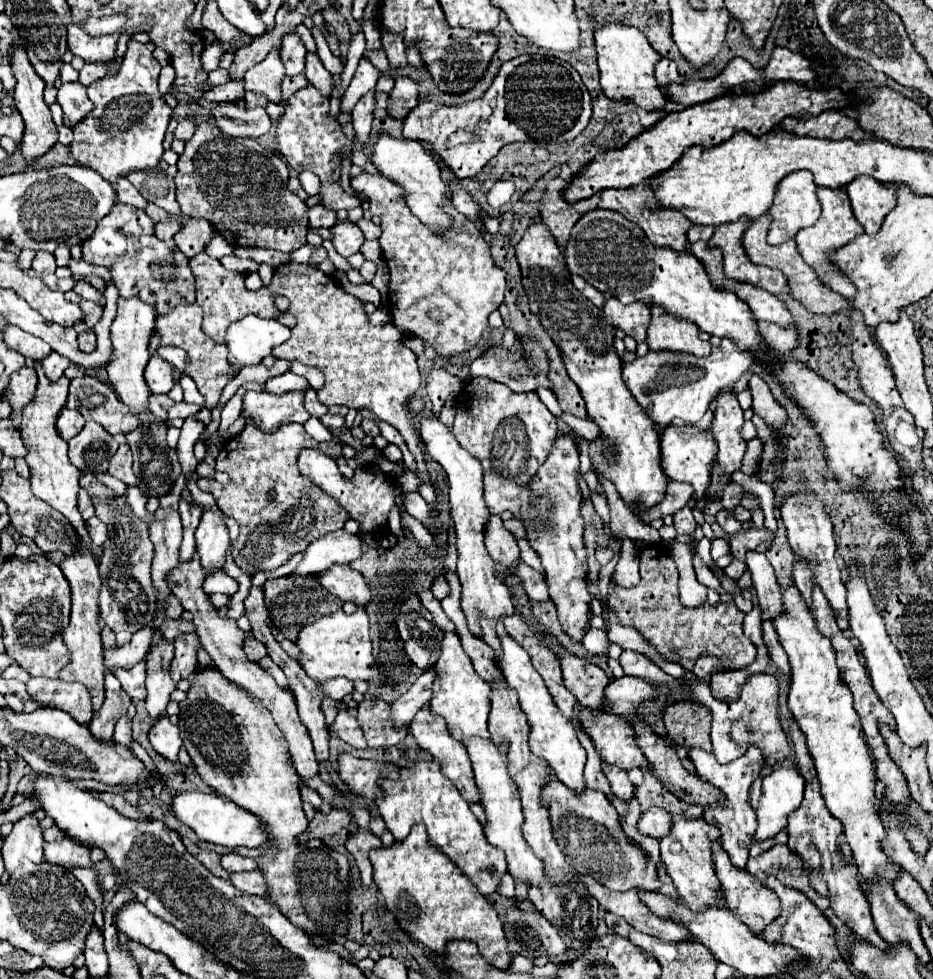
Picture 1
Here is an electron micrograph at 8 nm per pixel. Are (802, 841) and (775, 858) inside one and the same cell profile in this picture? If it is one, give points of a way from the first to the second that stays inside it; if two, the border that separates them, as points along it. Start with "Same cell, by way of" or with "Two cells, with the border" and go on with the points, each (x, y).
Two cells, with the border (789, 849), (801, 858), (803, 865), (808, 869), (811, 887), (819, 895), (826, 897), (830, 901), (829, 910)

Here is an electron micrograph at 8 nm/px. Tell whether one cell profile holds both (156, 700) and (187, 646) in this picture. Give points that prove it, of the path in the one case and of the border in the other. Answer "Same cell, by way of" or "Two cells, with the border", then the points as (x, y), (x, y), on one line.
Two cells, with the border (174, 642), (175, 656), (172, 665), (170, 666), (170, 676), (176, 684)

